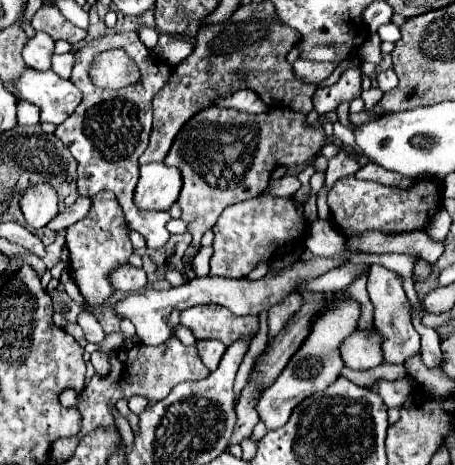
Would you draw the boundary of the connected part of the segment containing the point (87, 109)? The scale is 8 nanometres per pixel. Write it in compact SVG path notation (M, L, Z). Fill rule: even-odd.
M109 32L79 48L71 82L81 90L83 100L75 108L75 112L63 124L59 124L59 130L55 130L55 136L59 134L59 140L71 150L73 158L79 162L77 194L95 196L97 192L111 190L119 200L127 226L133 230L139 230L147 240L147 248L153 248L153 250L163 248L171 238L169 230L165 228L171 216L169 212L141 212L135 208L131 198L139 178L139 156L145 152L149 134L151 134L151 116L153 116L151 100L167 84L169 76L171 76L171 66L159 56L155 56L149 48L145 48L137 32ZM115 48L123 48L127 56L133 56L133 62L137 64L141 78L137 84L121 90L97 88L89 78L91 56L101 54L103 50L115 50Z

